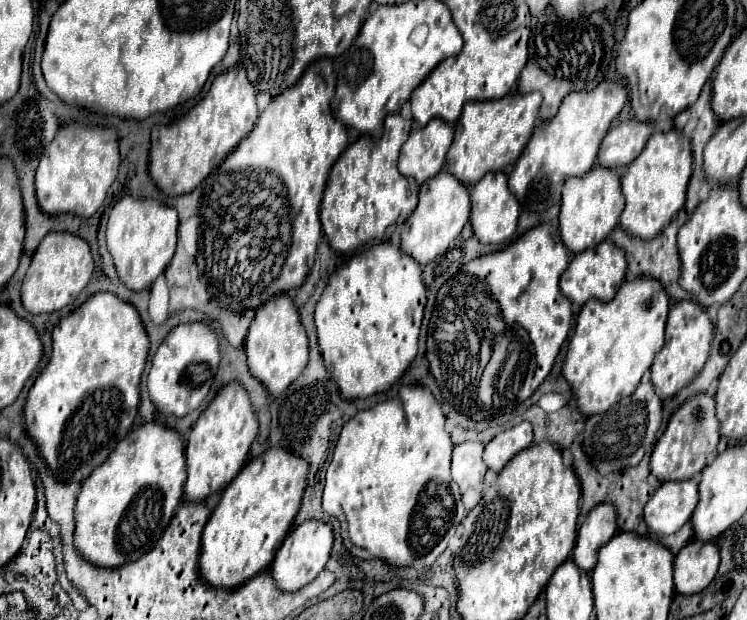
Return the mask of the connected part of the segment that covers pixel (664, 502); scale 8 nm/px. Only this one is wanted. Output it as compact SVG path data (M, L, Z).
M670 480L664 482L644 508L644 522L650 532L664 536L674 534L684 526L698 506L696 480Z

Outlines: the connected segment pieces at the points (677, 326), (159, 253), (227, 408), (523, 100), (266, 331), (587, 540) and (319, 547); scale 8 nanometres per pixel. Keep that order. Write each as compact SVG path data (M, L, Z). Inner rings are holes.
M684 300L676 302L670 308L666 322L666 340L650 368L652 384L656 386L656 394L660 396L660 400L674 396L680 388L690 384L700 374L702 366L708 360L712 338L714 338L714 324L710 322L706 310L700 304L696 304L694 300Z
M124 196L112 208L106 228L106 242L116 264L116 272L130 290L148 288L164 272L170 258L174 256L176 228L178 228L176 210L166 208L156 200Z
M240 382L226 384L214 400L200 414L186 444L186 468L188 478L184 484L184 498L204 500L214 492L222 492L228 482L246 464L250 444L258 434L258 418L252 410L248 390Z
M540 92L530 94L508 94L500 100L486 102L468 102L462 110L462 116L456 122L454 142L446 156L446 168L466 186L474 186L486 172L504 170L514 164L528 144L534 124L538 120L542 96Z
M282 292L264 304L264 308L256 310L256 316L248 328L248 336L244 340L244 350L248 356L250 372L268 388L272 396L278 396L288 388L292 380L300 376L308 362L308 338L304 326L300 322L298 310L292 298Z
M608 502L598 504L590 510L590 514L584 518L578 530L576 548L572 554L572 560L582 570L592 570L596 564L598 550L618 532L616 524L616 508Z
M308 520L300 526L294 526L292 532L286 536L284 544L280 546L280 550L276 552L276 558L270 568L276 584L286 592L294 592L294 590L300 590L302 586L310 584L320 574L320 570L326 566L326 562L330 558L332 542L334 542L332 526L324 520Z

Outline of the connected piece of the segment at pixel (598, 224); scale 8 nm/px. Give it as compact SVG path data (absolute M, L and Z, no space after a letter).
M596 166L582 178L572 178L564 182L562 188L562 206L560 206L560 236L564 246L578 254L596 244L604 242L606 236L616 228L620 212L624 208L624 196L620 192L620 174L618 170Z

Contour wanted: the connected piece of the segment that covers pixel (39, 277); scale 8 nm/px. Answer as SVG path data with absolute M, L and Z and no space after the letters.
M50 232L40 242L22 282L22 304L30 314L50 314L66 308L88 284L94 272L90 246L72 232Z

